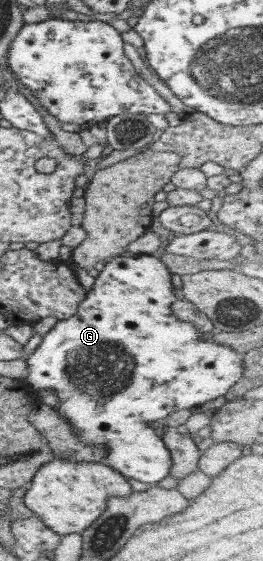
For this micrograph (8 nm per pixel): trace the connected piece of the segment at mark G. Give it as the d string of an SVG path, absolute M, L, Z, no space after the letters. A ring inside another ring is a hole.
M124 254L113 257L110 261L106 261L104 269L100 271L100 275L96 277L94 285L92 285L92 291L87 293L85 299L82 299L76 315L71 315L62 321L58 320L54 327L43 335L41 344L28 356L28 359L24 360L30 369L28 369L28 375L23 381L30 384L34 392L38 389L51 389L56 393L56 397L59 399L57 412L77 429L79 438L83 443L93 443L95 447L104 447L107 452L102 461L126 476L127 479L136 479L136 481L151 485L162 481L169 474L172 462L170 450L166 447L162 437L157 435L156 430L150 427L148 423L163 420L179 409L192 409L192 407L204 405L208 401L226 395L230 391L230 387L234 387L244 373L243 359L240 353L231 347L216 343L210 336L195 328L193 323L177 319L170 306L176 302L178 297L179 293L172 284L172 274L158 257L152 255L132 257Z

